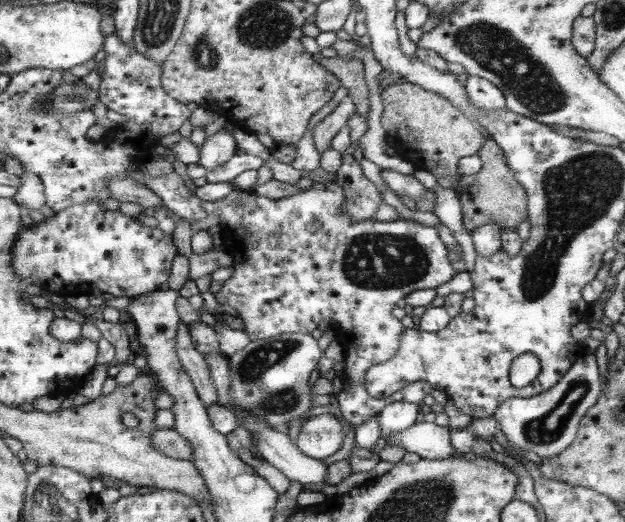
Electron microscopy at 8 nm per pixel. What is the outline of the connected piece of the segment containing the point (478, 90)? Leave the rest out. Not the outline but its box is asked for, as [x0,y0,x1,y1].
[465,76,506,112]

